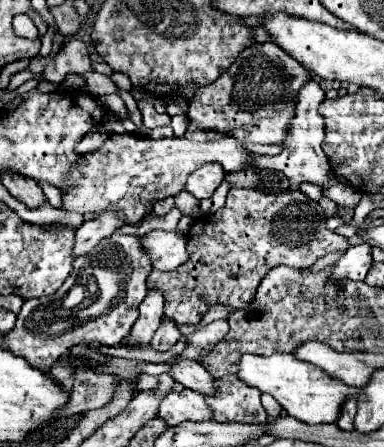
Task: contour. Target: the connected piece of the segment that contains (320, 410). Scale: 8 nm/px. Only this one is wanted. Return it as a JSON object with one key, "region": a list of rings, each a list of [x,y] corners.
{"region":[[[242,354],[236,376],[250,388],[258,388],[262,394],[274,396],[290,416],[306,424],[336,422],[336,412],[340,412],[340,400],[344,400],[348,392],[356,392],[356,396],[360,394],[360,388],[348,388],[344,384],[338,384],[338,380],[332,380],[314,364],[300,362],[292,354]]]}

